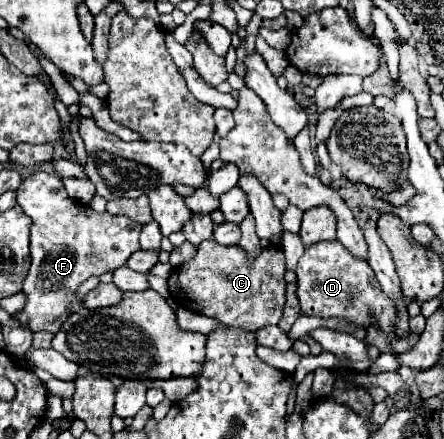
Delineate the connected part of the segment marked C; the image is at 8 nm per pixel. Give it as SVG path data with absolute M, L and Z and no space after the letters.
M213 240L199 244L197 256L177 266L169 276L171 296L185 308L215 318L225 326L257 332L263 326L277 324L285 306L285 256L283 250L269 246L257 260L245 260L237 246L221 246Z

